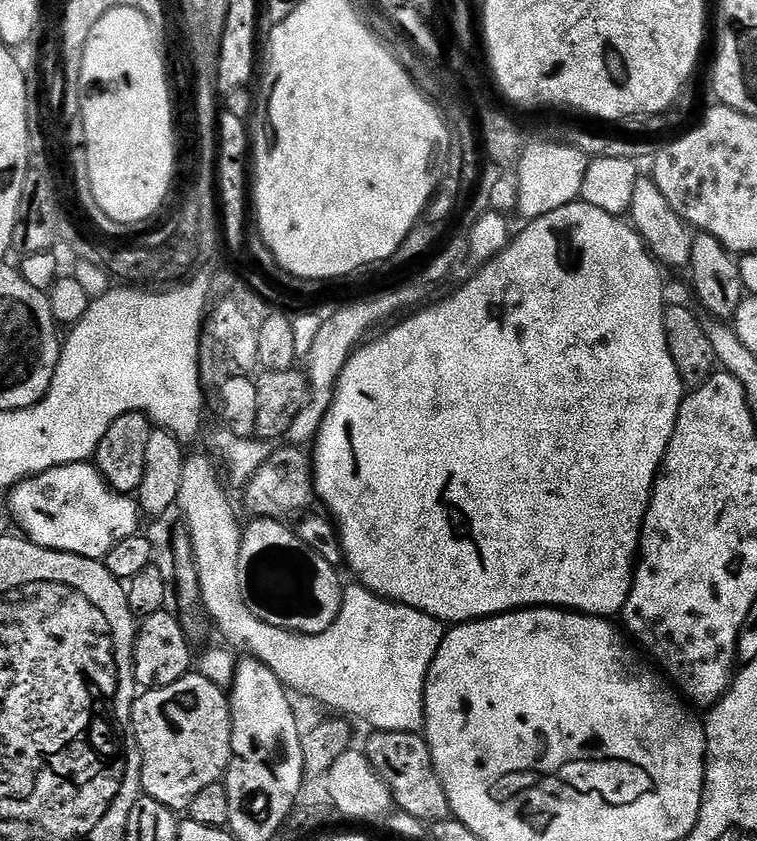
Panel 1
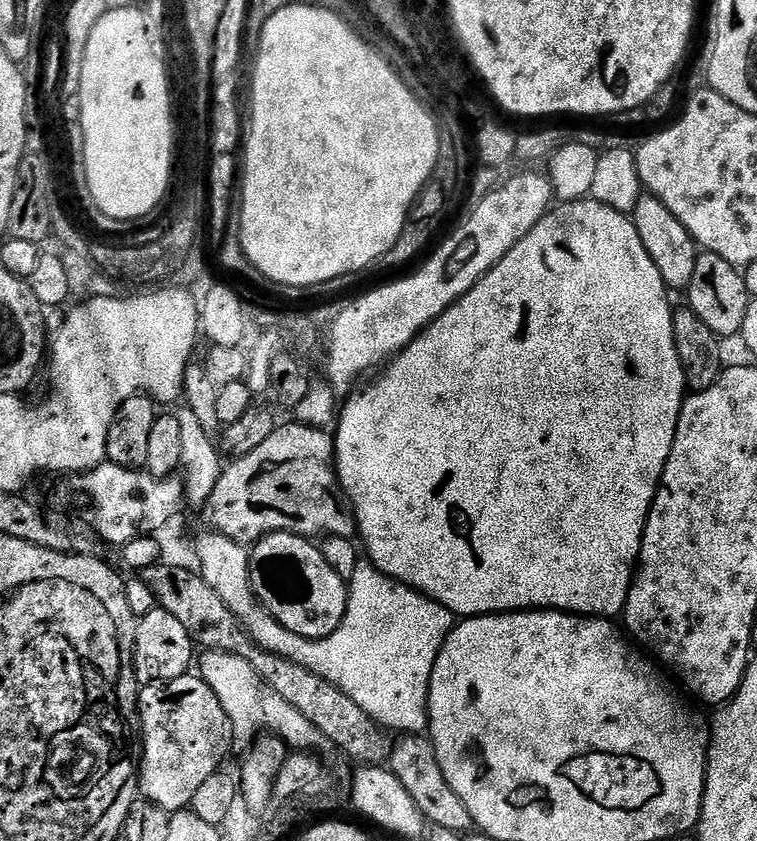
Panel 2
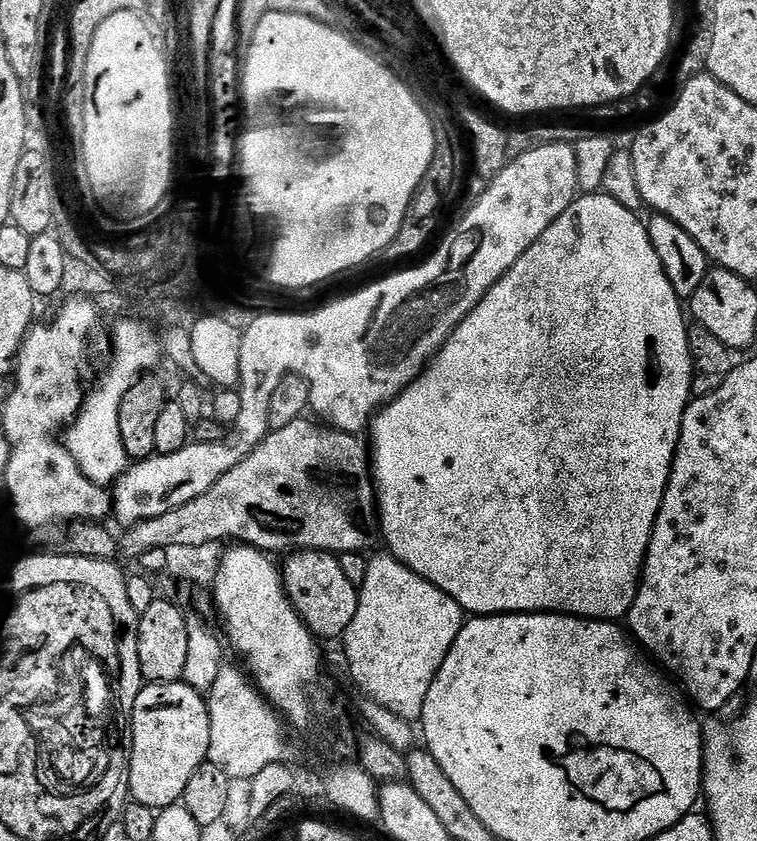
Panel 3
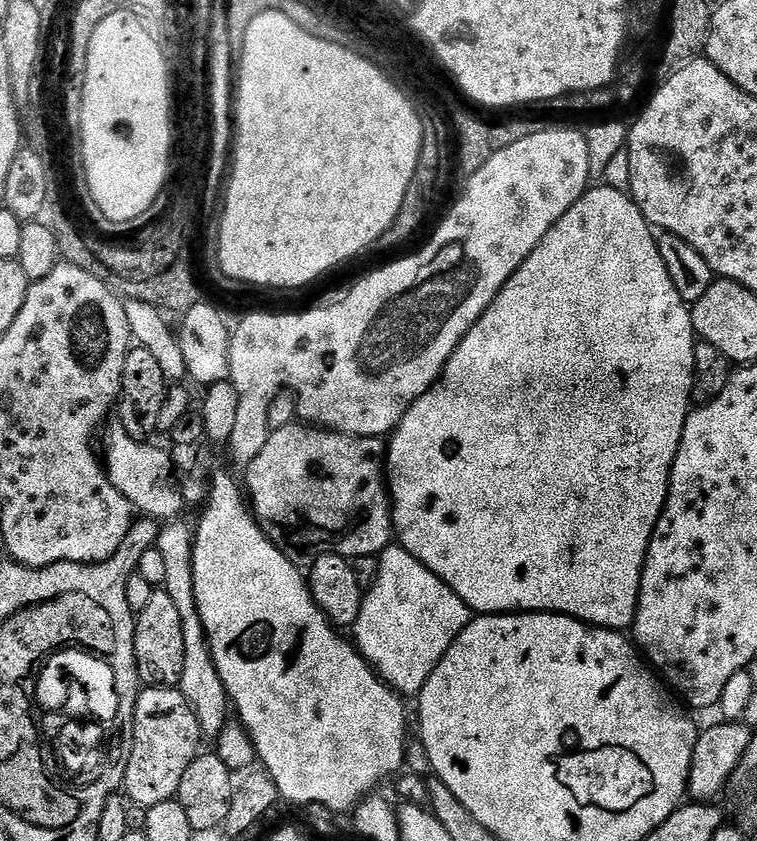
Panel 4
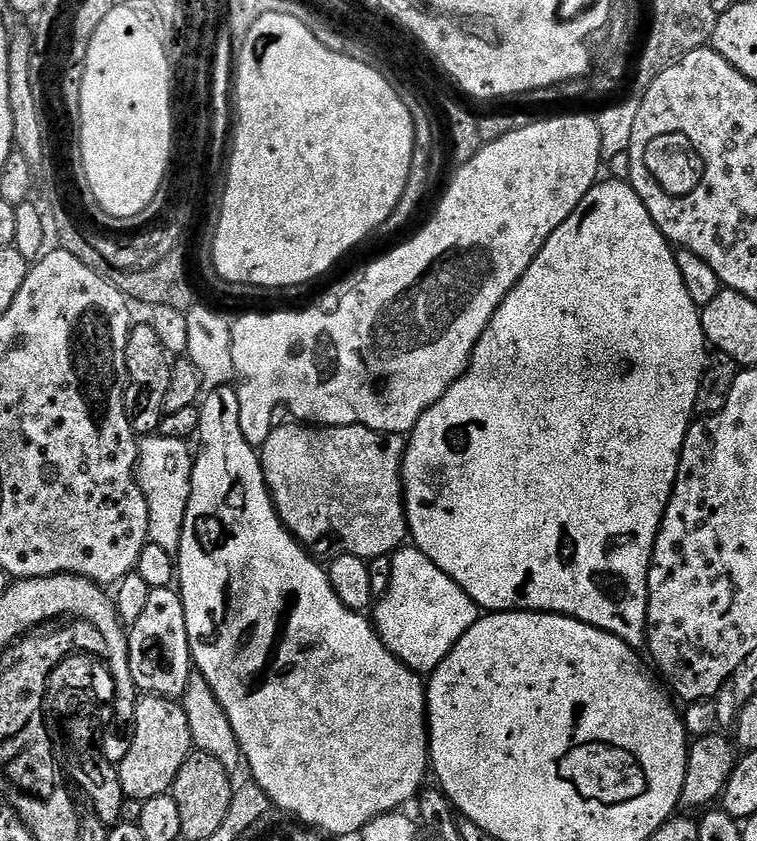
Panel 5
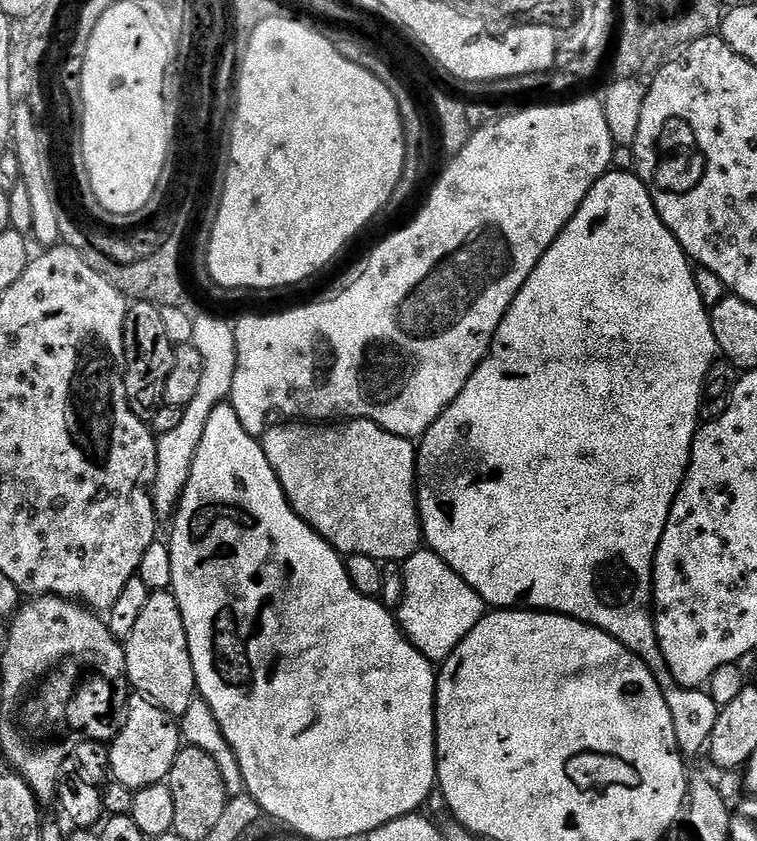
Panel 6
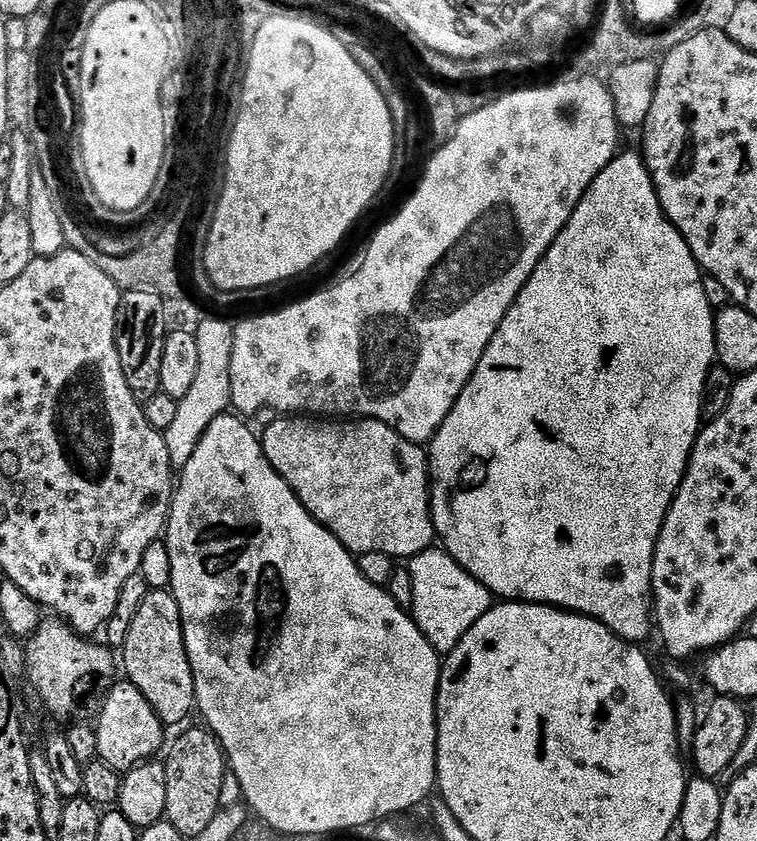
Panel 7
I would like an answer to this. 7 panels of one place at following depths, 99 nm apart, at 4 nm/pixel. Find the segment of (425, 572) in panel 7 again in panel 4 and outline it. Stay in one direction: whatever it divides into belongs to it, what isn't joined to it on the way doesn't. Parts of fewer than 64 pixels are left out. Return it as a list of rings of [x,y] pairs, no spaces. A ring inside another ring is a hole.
[[[393,542],[380,553],[378,578],[374,578],[374,586],[366,589],[362,610],[358,614],[354,625],[354,643],[359,652],[364,655],[366,662],[395,692],[405,698],[419,697],[420,691],[426,686],[430,674],[442,662],[446,650],[450,650],[452,643],[466,630],[466,626],[474,619],[472,609],[466,606],[458,594],[438,574],[426,570],[414,554],[406,551],[399,542]]]

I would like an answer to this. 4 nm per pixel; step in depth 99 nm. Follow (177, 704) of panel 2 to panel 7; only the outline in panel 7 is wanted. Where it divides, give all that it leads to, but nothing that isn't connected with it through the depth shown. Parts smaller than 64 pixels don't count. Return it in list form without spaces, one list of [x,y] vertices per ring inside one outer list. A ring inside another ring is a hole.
[[[127,682],[113,683],[99,705],[99,712],[100,717],[96,722],[94,721],[97,757],[102,762],[106,762],[106,766],[123,774],[136,768],[139,764],[149,763],[153,758],[161,755],[162,749],[165,747],[166,725],[160,721],[158,714],[154,714],[150,702],[146,702],[146,698],[142,698],[142,690],[138,690],[138,686]]]

